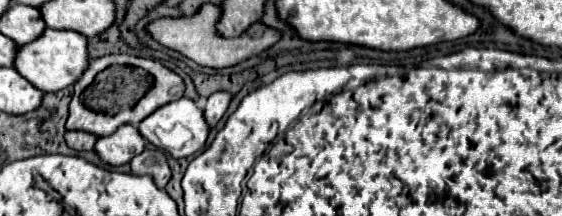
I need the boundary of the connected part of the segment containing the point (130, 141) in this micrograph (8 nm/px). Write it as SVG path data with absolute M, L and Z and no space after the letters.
M121 126L121 130L115 130L111 136L99 138L95 144L95 152L101 156L103 162L111 166L121 166L131 162L133 156L143 152L145 140L141 138L139 130L135 126Z

